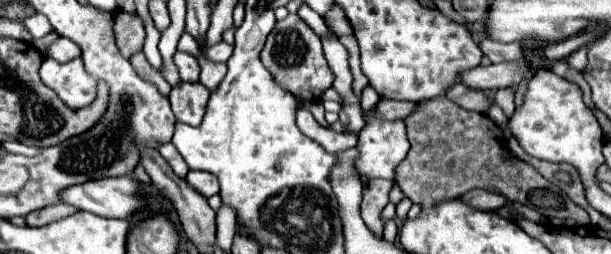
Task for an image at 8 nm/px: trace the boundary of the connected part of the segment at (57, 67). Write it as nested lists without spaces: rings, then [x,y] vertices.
[[[46,57],[40,67],[40,77],[56,95],[72,109],[88,107],[96,99],[96,79],[86,73],[82,59],[58,63]]]

